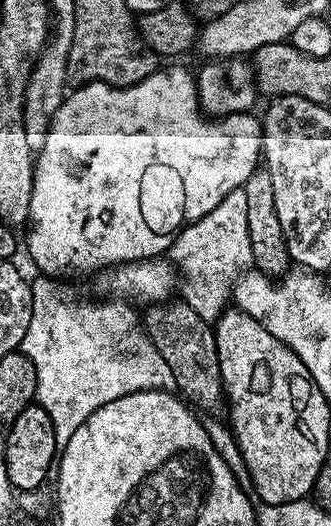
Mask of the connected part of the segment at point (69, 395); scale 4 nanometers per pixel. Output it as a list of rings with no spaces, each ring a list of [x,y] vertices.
[[[40,279],[44,281],[31,282],[34,300],[32,303],[32,318],[30,319],[30,327],[26,327],[26,335],[22,339],[19,352],[24,353],[30,359],[30,363],[34,363],[34,371],[36,372],[36,401],[44,408],[46,415],[50,415],[50,419],[54,423],[54,439],[56,440],[57,450],[62,451],[66,447],[66,443],[70,443],[70,435],[74,435],[74,431],[78,431],[78,427],[82,427],[82,423],[86,423],[86,419],[90,419],[90,415],[94,415],[94,411],[98,411],[98,407],[106,407],[106,403],[114,403],[114,399],[122,399],[122,395],[130,395],[131,393],[141,393],[142,391],[154,391],[162,389],[172,391],[176,389],[176,380],[170,372],[170,366],[166,364],[166,359],[162,359],[162,355],[158,355],[158,347],[154,347],[154,343],[148,338],[147,332],[138,320],[138,313],[135,313],[131,304],[125,303],[119,299],[100,299],[104,301],[60,301],[58,294],[52,290],[51,280]]]

